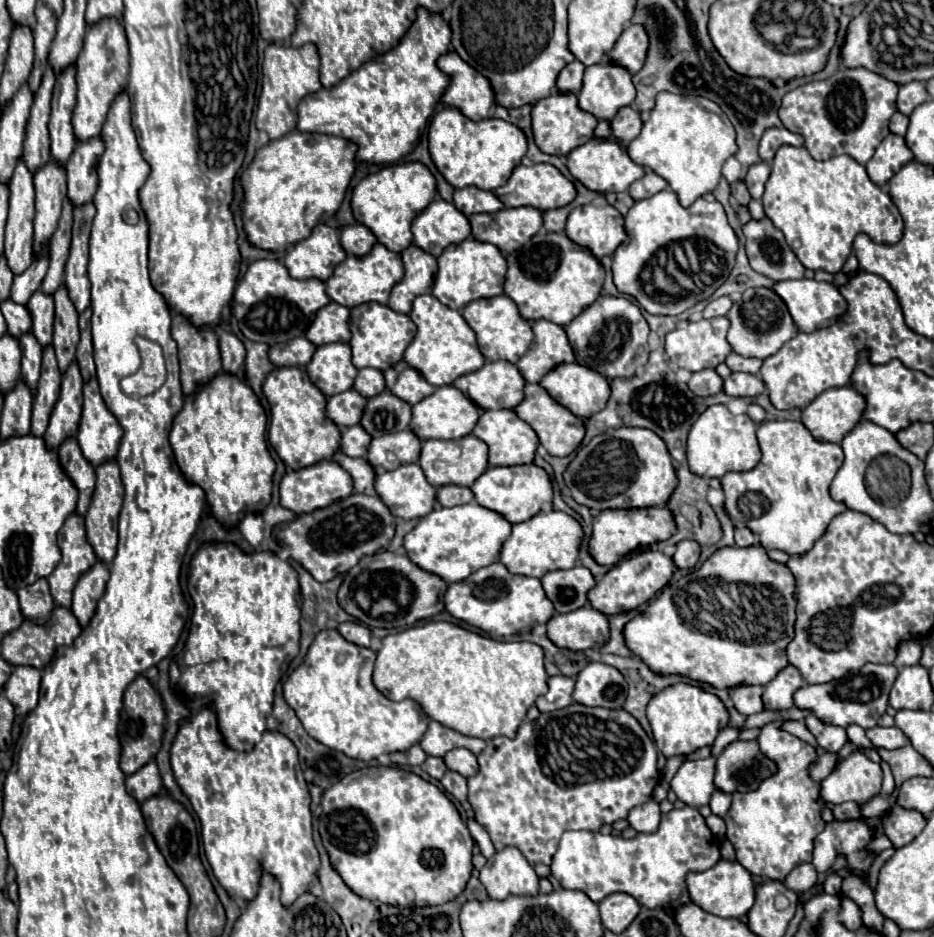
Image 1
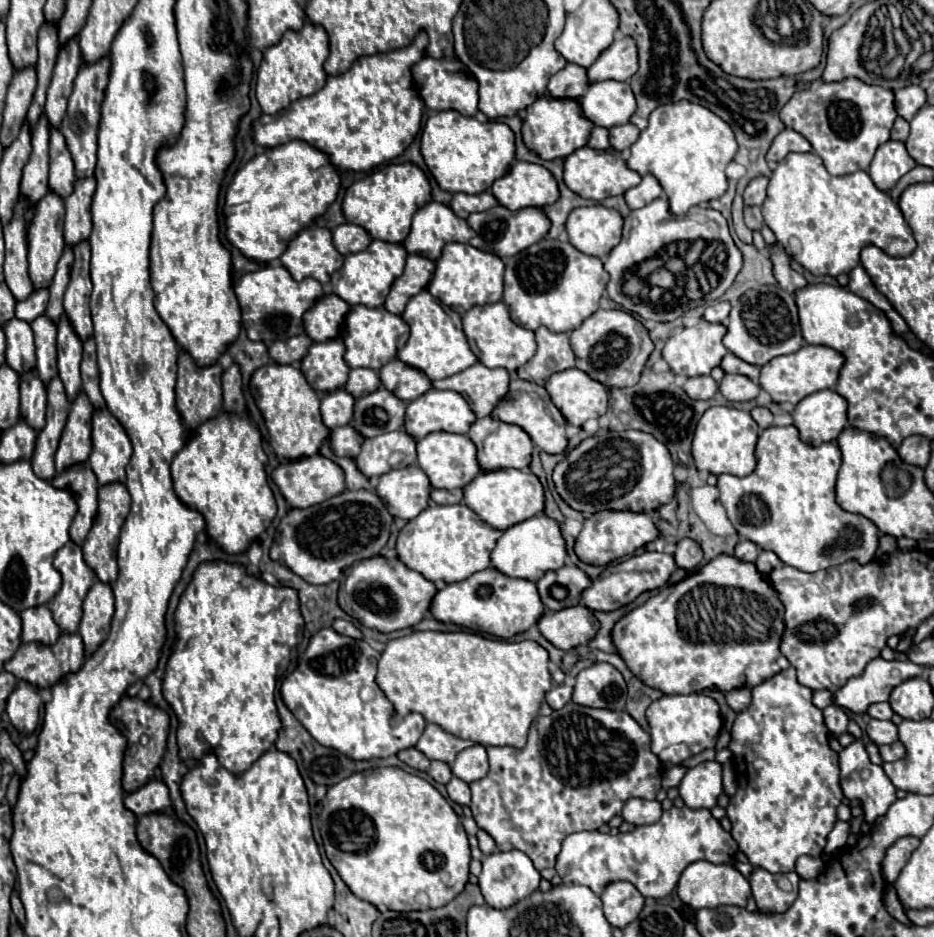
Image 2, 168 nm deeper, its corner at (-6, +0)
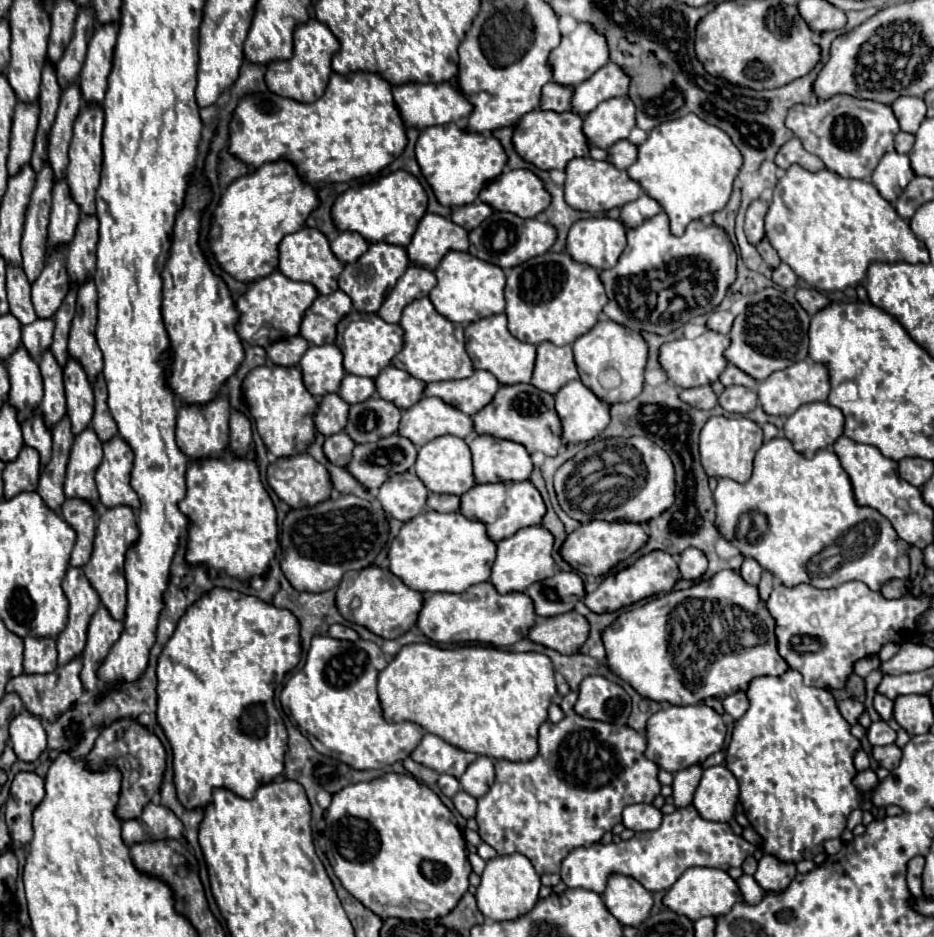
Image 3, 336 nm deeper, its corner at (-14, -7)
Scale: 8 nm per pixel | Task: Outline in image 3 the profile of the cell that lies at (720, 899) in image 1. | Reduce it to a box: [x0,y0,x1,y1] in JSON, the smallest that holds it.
[664,868,744,920]

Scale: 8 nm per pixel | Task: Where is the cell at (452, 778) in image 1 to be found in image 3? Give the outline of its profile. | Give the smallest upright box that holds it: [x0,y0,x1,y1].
[452,790,476,818]

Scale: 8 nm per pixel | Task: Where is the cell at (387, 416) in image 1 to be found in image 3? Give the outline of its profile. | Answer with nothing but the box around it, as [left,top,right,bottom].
[346,394,402,442]

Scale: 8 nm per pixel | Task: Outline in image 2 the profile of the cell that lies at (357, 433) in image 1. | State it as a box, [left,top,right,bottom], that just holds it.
[328,425,364,459]

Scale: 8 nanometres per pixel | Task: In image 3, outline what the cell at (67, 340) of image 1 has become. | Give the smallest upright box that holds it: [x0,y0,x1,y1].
[64,356,94,434]

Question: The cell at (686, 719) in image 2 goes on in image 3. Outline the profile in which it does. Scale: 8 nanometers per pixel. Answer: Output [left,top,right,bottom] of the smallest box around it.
[646,704,726,772]

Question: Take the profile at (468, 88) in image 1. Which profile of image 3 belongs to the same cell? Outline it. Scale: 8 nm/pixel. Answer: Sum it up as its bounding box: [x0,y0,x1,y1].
[392,82,474,128]

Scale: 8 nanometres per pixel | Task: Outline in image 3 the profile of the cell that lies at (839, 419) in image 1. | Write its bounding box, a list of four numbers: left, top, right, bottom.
[784,402,842,458]

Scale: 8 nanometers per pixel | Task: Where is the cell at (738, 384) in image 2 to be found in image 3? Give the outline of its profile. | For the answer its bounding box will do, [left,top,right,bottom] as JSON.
[720,386,758,414]

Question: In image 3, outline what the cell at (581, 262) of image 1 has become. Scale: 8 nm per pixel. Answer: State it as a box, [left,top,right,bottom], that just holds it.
[506,252,608,346]

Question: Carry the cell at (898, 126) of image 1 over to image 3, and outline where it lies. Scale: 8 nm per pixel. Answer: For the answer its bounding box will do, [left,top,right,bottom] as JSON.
[896,132,914,154]

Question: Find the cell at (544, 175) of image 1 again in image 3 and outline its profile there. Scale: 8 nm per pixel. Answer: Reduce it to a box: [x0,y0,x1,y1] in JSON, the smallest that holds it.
[480,170,552,218]

